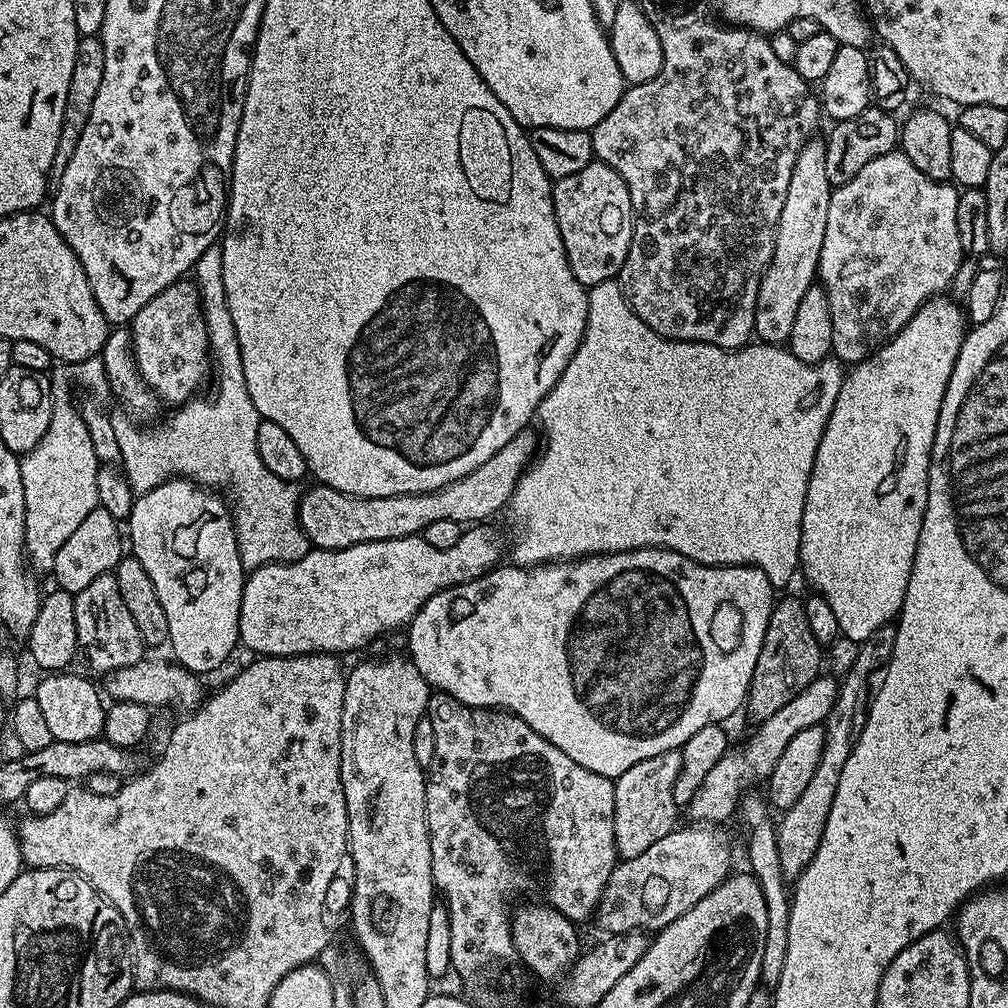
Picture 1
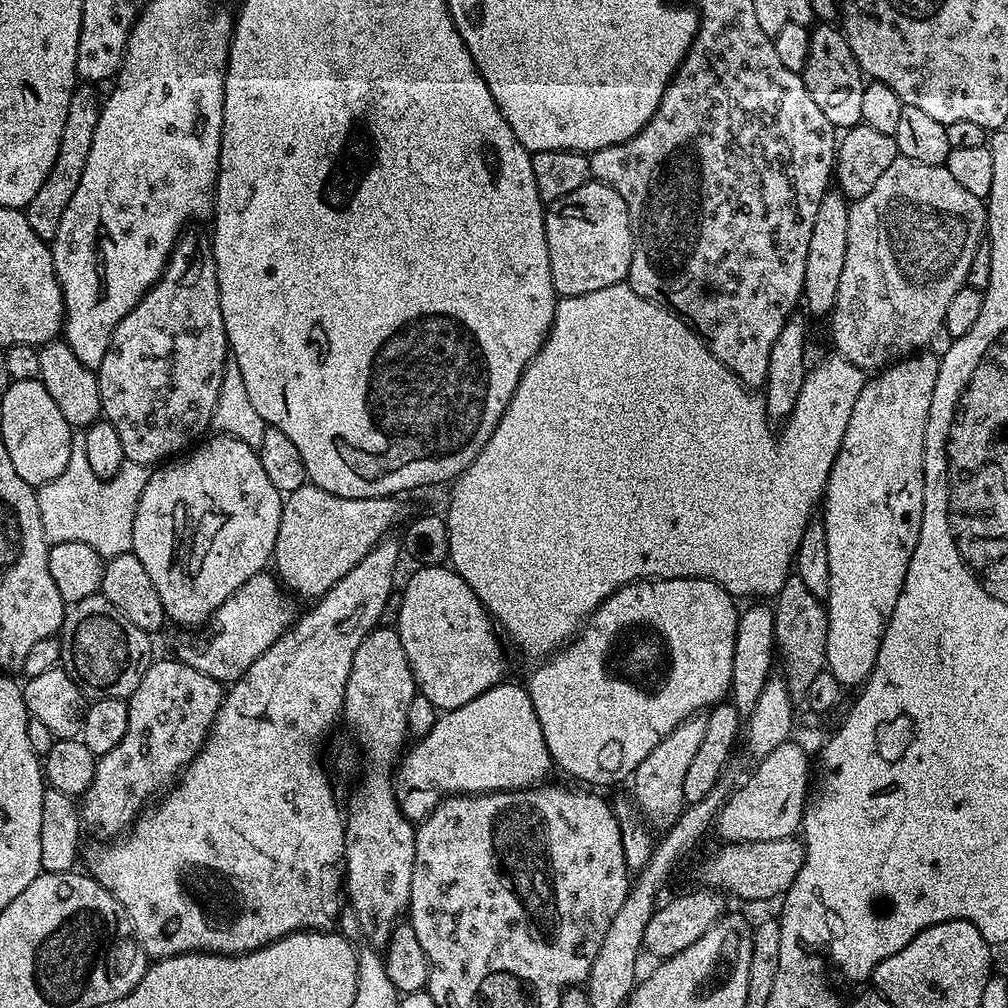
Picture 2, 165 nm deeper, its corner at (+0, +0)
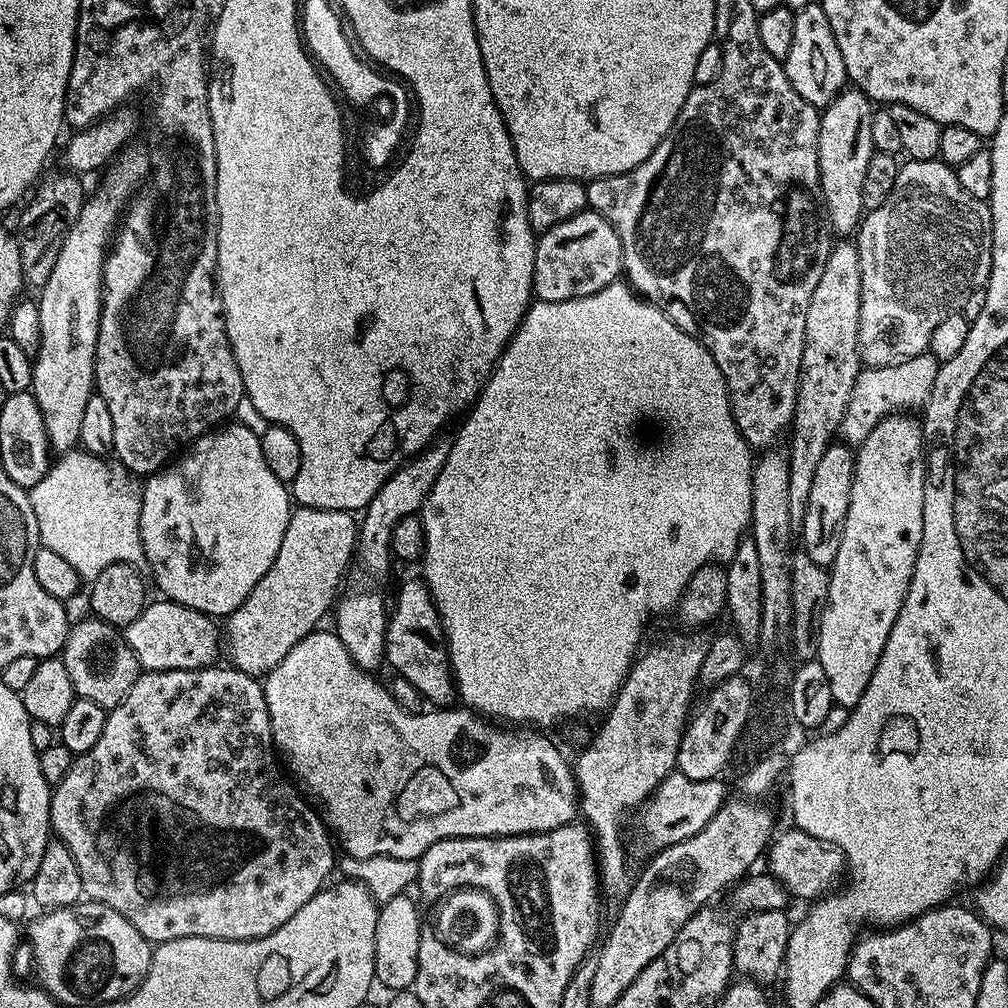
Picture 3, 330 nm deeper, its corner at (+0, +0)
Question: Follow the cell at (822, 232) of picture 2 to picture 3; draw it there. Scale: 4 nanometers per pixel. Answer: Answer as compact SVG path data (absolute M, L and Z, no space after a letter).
M848 86L820 112L819 199L822 201L822 212L826 217L827 227L840 238L851 237L859 229L866 211L862 202L862 182L866 179L866 166L870 166L870 158L876 151L870 131L873 111L874 104L868 95L855 86Z

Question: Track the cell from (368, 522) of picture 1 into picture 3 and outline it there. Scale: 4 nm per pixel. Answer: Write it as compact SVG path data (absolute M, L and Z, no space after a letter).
M297 507L293 511L290 522L286 526L286 534L282 538L282 546L278 546L278 555L275 556L274 562L270 562L270 570L266 570L266 574L262 574L262 582L258 582L258 586L254 586L254 590L250 590L250 594L246 598L246 602L242 602L242 606L238 606L238 610L234 610L227 618L226 623L222 628L222 640L226 645L226 660L227 663L238 669L240 672L245 672L257 678L264 678L269 672L272 672L290 650L294 649L300 639L306 638L307 635L317 627L316 624L324 615L329 615L330 609L335 605L338 599L338 591L336 587L340 584L340 579L344 576L344 571L348 568L348 563L353 563L354 553L358 548L358 520L351 512L339 512L338 510L322 510L321 508L301 508Z

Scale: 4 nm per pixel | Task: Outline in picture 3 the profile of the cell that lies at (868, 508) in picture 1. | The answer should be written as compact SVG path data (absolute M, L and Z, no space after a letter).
M908 414L886 417L855 449L856 465L854 482L850 490L850 510L846 510L846 522L842 526L842 546L838 546L838 558L830 569L830 594L828 605L820 619L820 641L816 651L822 670L830 681L833 704L851 709L862 698L862 690L870 686L870 674L882 658L882 646L890 638L890 630L902 610L910 578L914 574L914 562L922 542L922 510L924 509L924 479L928 473L924 451L924 430L919 419L911 420Z

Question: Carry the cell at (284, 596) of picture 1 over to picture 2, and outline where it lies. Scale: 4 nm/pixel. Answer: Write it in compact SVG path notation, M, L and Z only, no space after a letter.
M265 570L254 574L216 612L210 621L212 633L208 636L208 641L203 644L196 640L193 644L184 644L178 652L179 659L185 664L194 666L194 670L202 670L210 678L214 678L218 683L230 686L257 660L283 632L292 627L298 609L290 604L284 596L285 589L281 586L277 577L271 571Z

